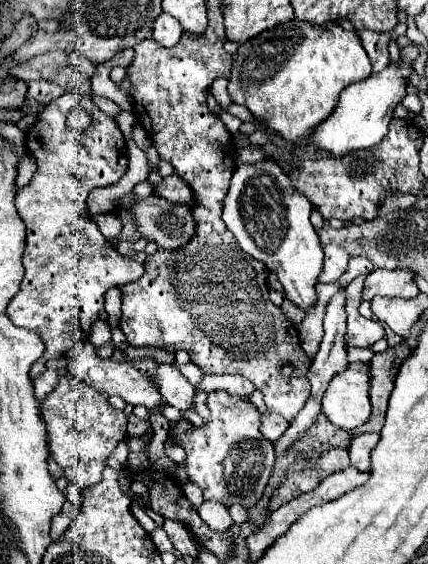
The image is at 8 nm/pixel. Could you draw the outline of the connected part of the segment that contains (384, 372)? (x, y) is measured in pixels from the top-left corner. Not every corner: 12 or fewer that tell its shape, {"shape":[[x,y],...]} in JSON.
{"shape":[[401,342],[371,360],[367,424],[351,434],[379,432],[395,376],[411,348]]}

